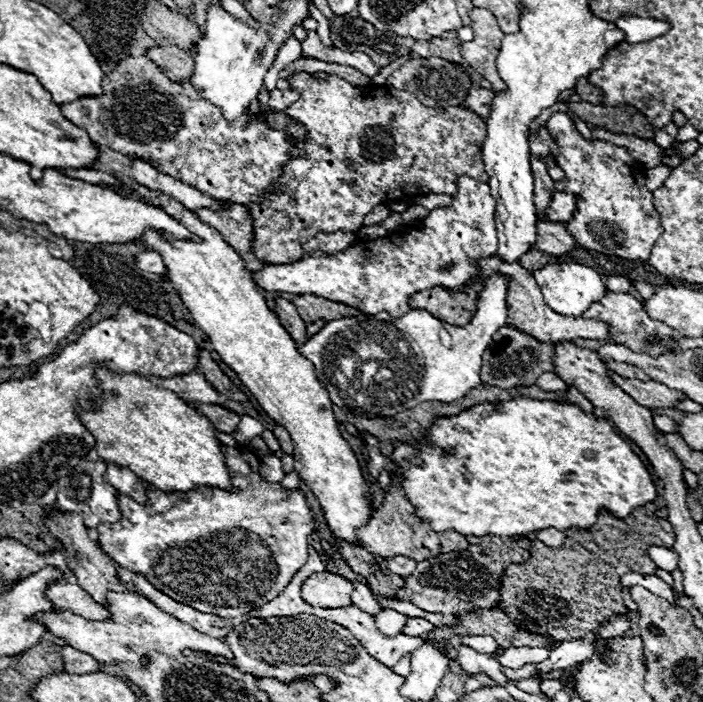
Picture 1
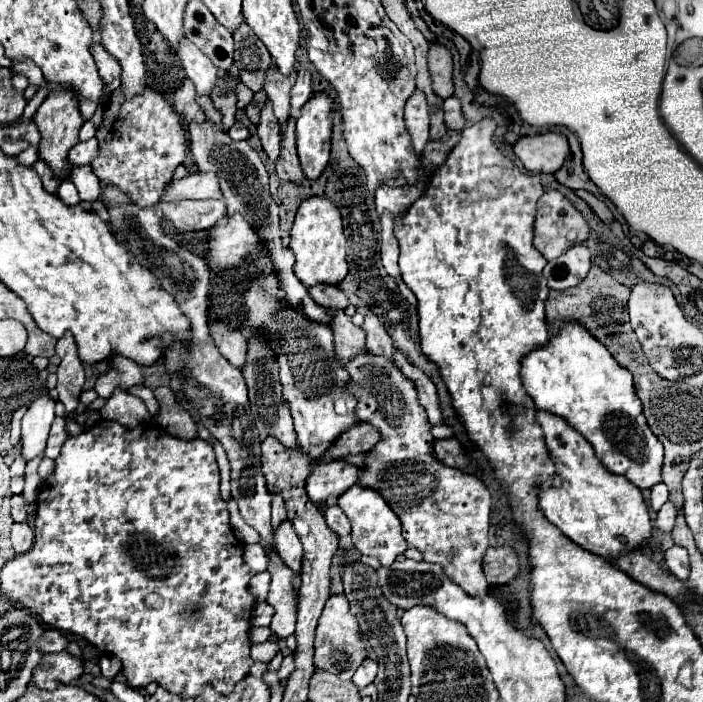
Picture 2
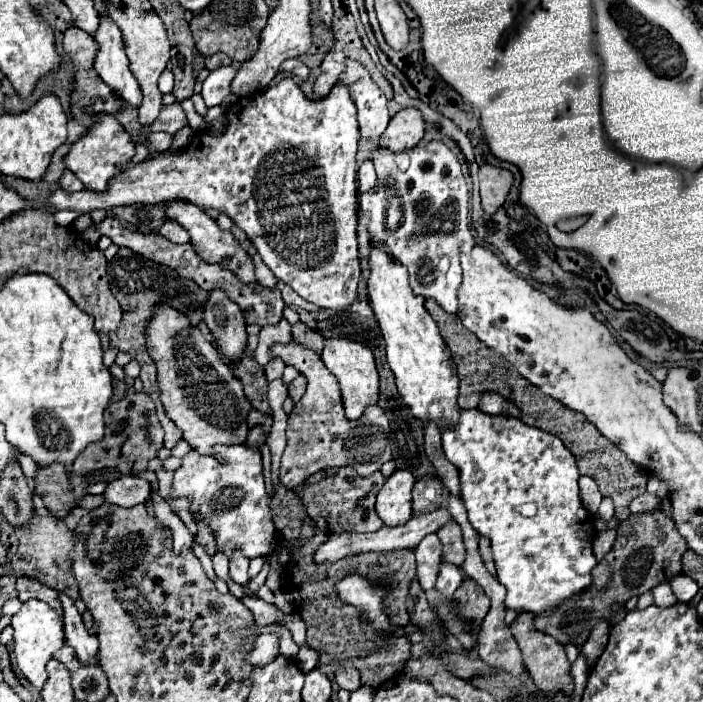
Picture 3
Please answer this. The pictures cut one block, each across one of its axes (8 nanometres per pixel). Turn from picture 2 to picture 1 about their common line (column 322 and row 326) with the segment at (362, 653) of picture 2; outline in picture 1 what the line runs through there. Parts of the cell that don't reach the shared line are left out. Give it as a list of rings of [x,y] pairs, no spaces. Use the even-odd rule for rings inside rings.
[[[606,292],[606,296],[598,302],[598,304],[592,304],[584,314],[582,318],[594,318],[594,320],[600,320],[600,322],[606,322],[610,324],[610,342],[614,344],[624,344],[626,348],[630,348],[632,352],[648,352],[650,356],[660,356],[664,352],[674,352],[676,346],[672,344],[672,338],[674,338],[674,328],[670,328],[668,324],[664,324],[662,320],[652,320],[642,302],[636,300],[634,296],[630,294],[616,294],[616,292]]]

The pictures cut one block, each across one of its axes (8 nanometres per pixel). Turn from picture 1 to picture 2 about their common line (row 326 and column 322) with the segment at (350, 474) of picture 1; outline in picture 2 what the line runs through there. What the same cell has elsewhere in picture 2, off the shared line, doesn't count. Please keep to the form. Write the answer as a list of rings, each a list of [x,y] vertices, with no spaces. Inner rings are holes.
[[[320,196],[304,200],[298,208],[294,226],[290,228],[290,250],[296,258],[294,274],[306,288],[316,284],[340,284],[348,274],[346,238],[340,210]]]

